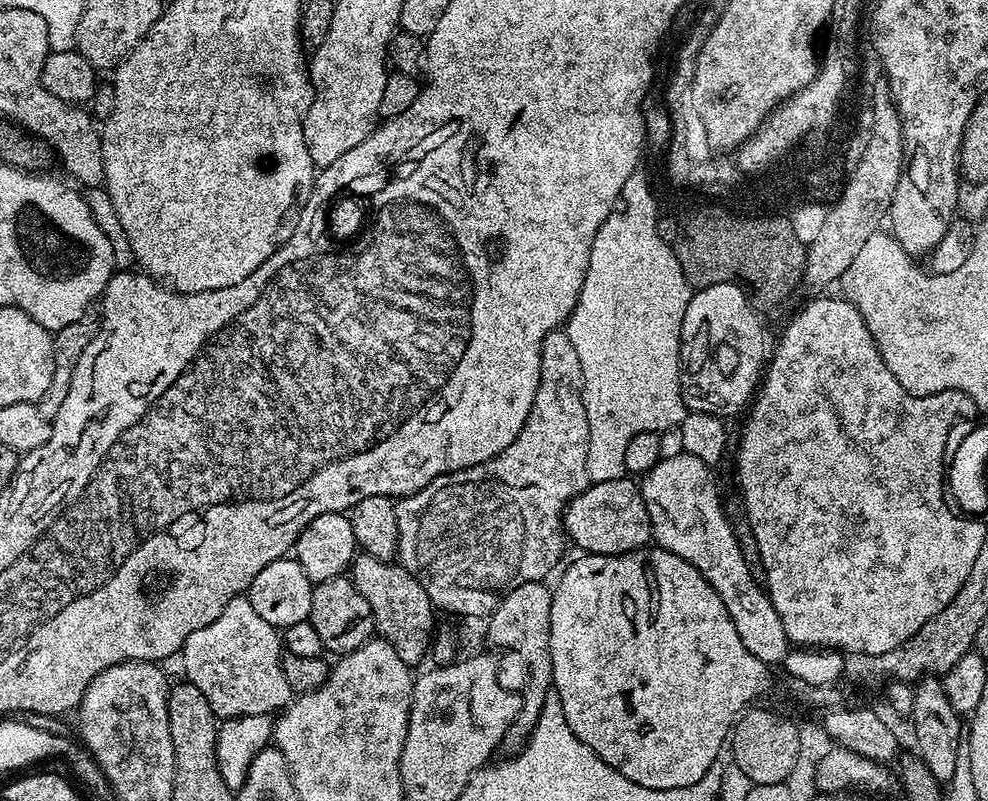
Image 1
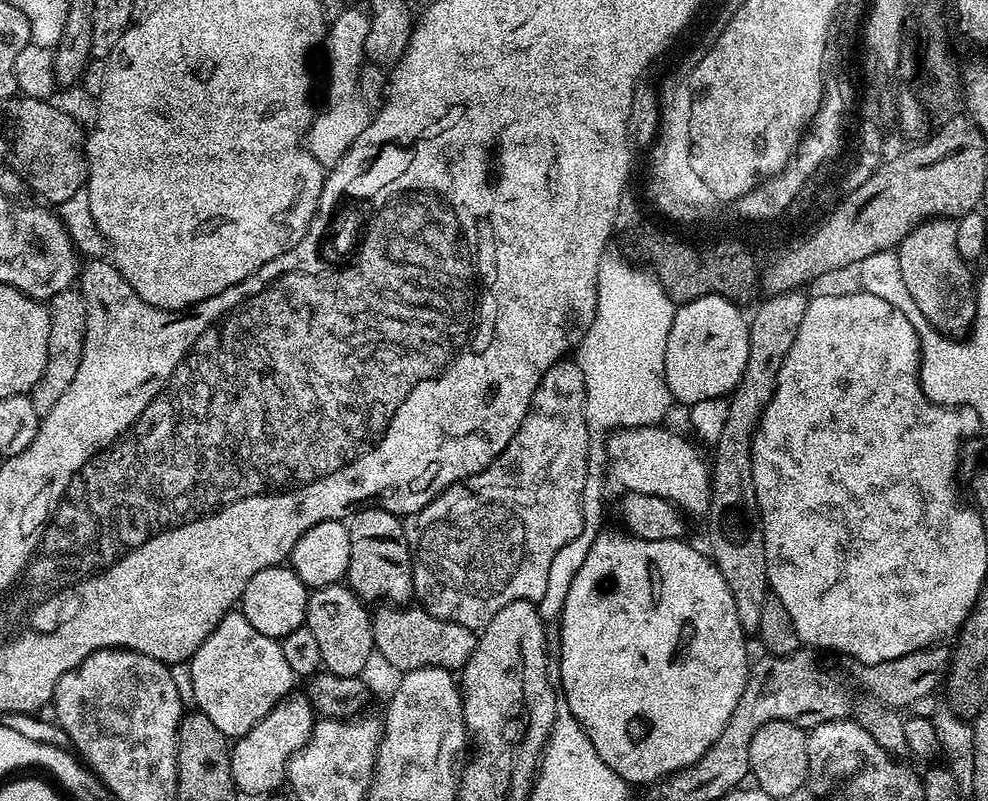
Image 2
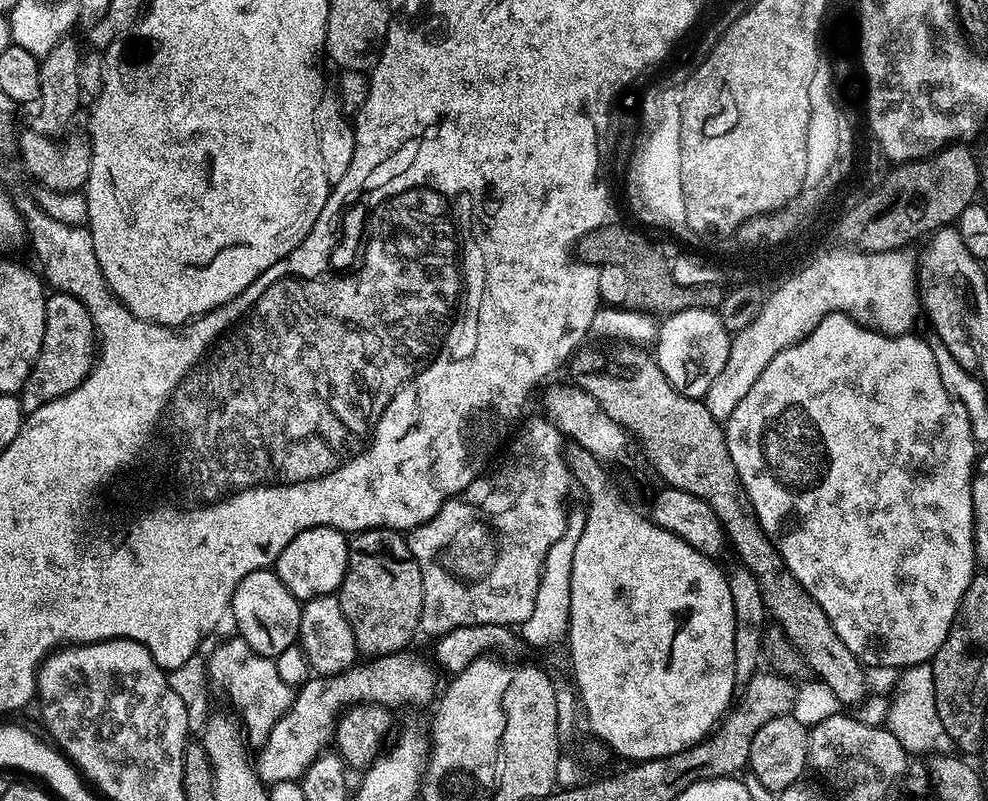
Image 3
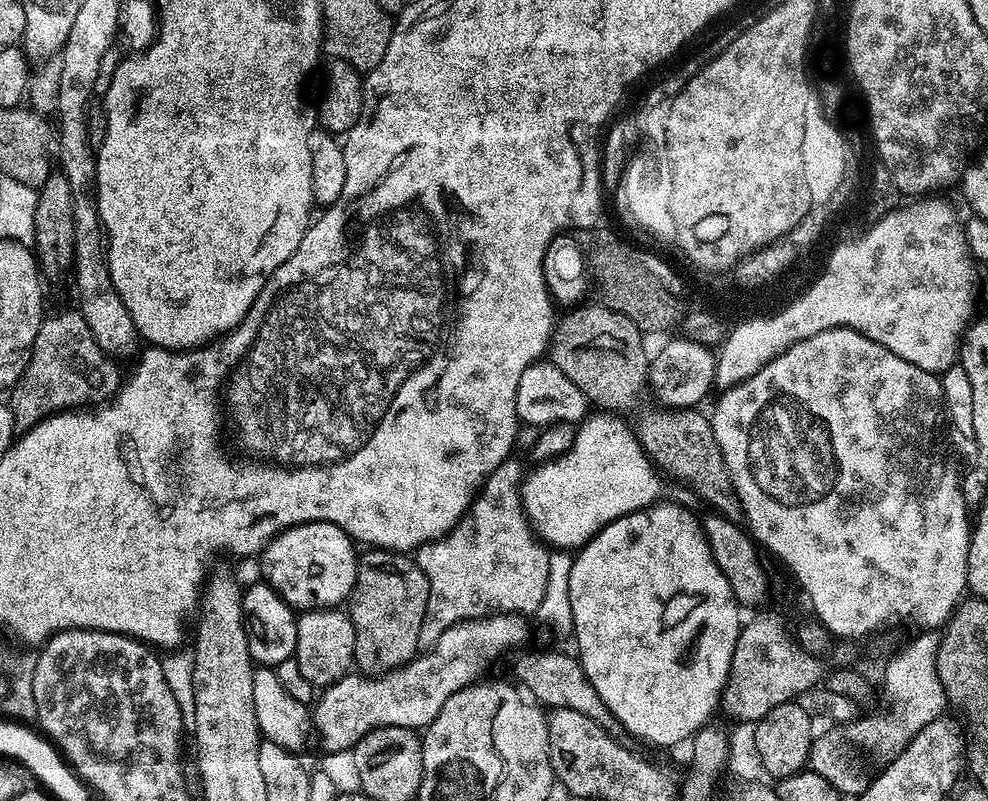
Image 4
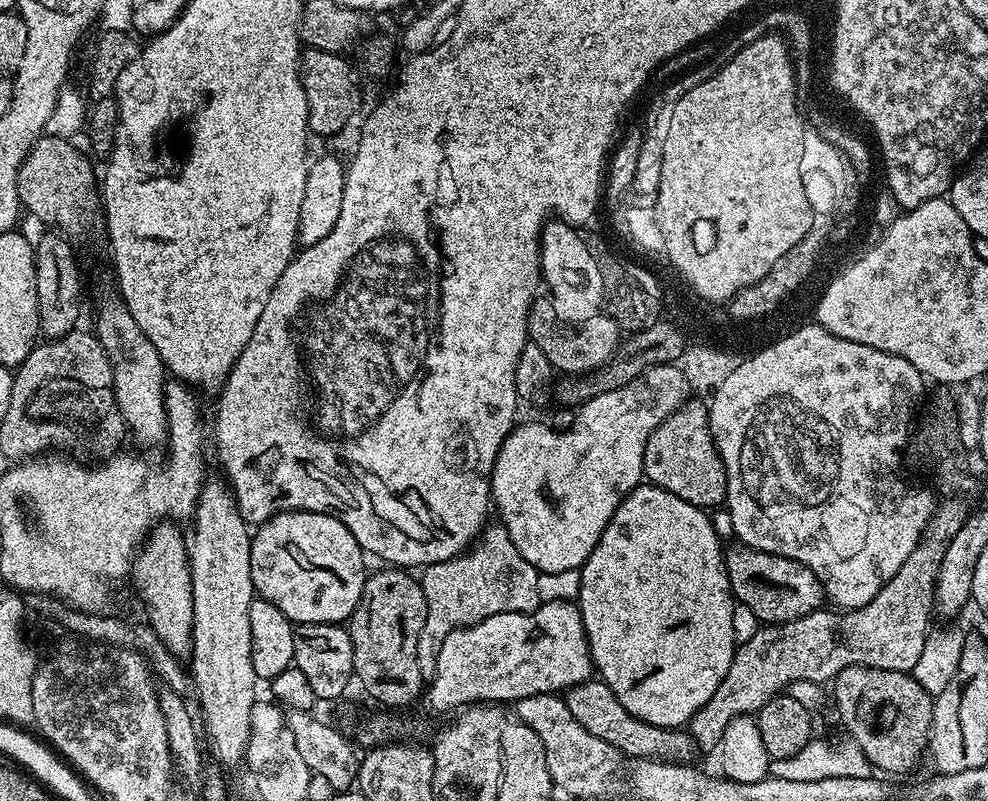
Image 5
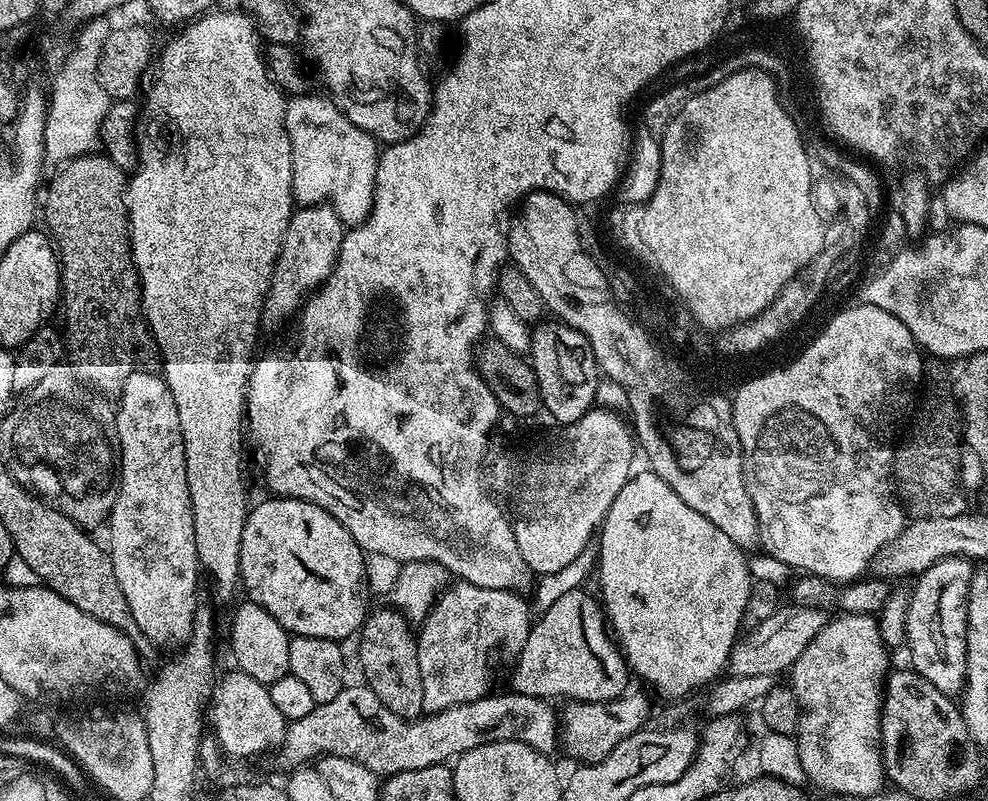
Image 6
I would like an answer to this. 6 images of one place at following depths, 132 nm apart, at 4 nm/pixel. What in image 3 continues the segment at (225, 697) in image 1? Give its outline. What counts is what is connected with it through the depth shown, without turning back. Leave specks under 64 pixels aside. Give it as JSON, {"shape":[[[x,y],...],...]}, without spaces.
{"shape":[[[233,638],[224,640],[207,660],[207,679],[217,684],[222,691],[228,692],[228,700],[240,715],[243,735],[253,749],[260,749],[270,738],[270,730],[282,718],[292,704],[294,690],[278,675],[275,659],[263,656],[253,650],[245,640]]]}

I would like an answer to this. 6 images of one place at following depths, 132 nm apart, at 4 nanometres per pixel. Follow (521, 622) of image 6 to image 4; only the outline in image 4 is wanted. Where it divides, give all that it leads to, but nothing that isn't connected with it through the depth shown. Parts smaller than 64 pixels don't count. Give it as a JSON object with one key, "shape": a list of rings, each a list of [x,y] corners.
{"shape":[[[516,458],[504,460],[498,470],[489,474],[480,491],[476,493],[472,505],[448,534],[437,536],[429,544],[421,544],[415,549],[416,564],[422,574],[426,574],[430,586],[428,609],[422,618],[420,631],[421,649],[431,648],[443,632],[450,630],[450,626],[461,624],[463,620],[479,620],[481,616],[506,612],[536,614],[542,606],[550,573],[550,552],[536,535],[532,521],[524,510],[522,485],[525,477],[526,468],[524,470]]]}

